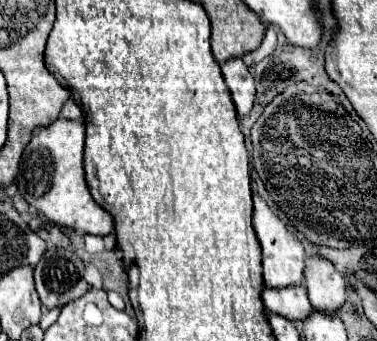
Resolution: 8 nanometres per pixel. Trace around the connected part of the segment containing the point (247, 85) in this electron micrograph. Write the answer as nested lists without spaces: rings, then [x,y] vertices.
[[[233,58],[225,64],[221,64],[221,72],[225,78],[225,84],[231,92],[231,98],[235,102],[237,114],[245,116],[253,108],[255,102],[255,84],[249,68],[241,58]]]

